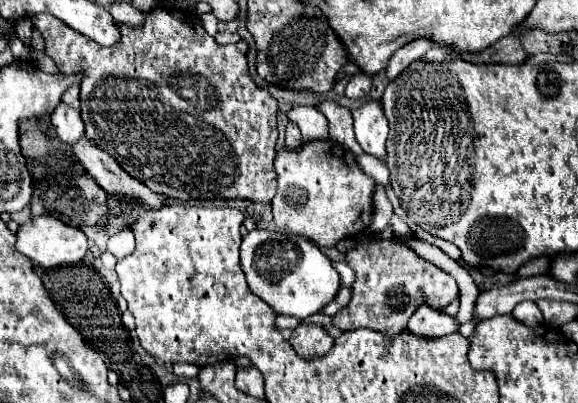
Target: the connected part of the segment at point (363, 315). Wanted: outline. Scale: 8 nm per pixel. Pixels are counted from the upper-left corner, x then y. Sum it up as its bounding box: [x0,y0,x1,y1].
[332,239,458,339]

